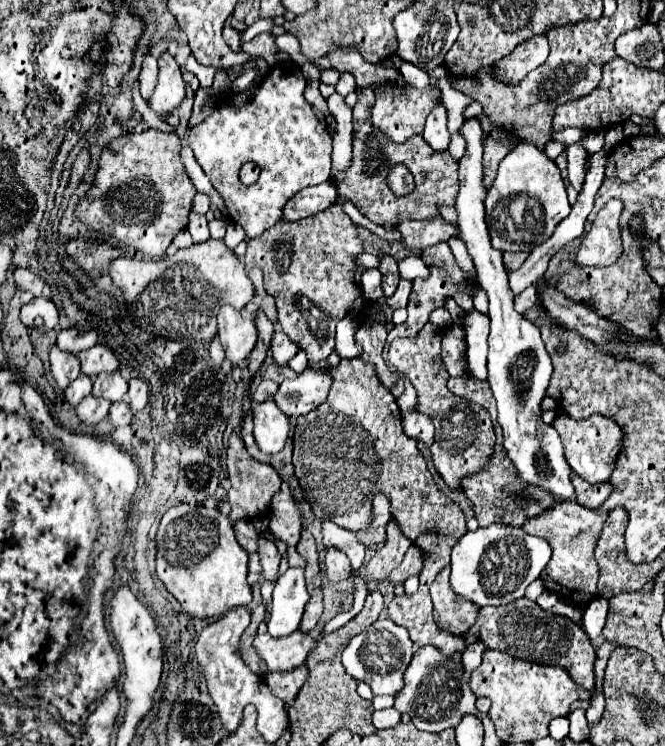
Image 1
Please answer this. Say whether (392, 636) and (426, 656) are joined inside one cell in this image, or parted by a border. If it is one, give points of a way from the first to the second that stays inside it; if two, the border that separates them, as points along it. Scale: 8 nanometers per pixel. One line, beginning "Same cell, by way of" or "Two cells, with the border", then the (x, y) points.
Two cells, with the border (395, 698), (404, 687), (403, 675), (407, 667), (409, 667), (415, 651)

